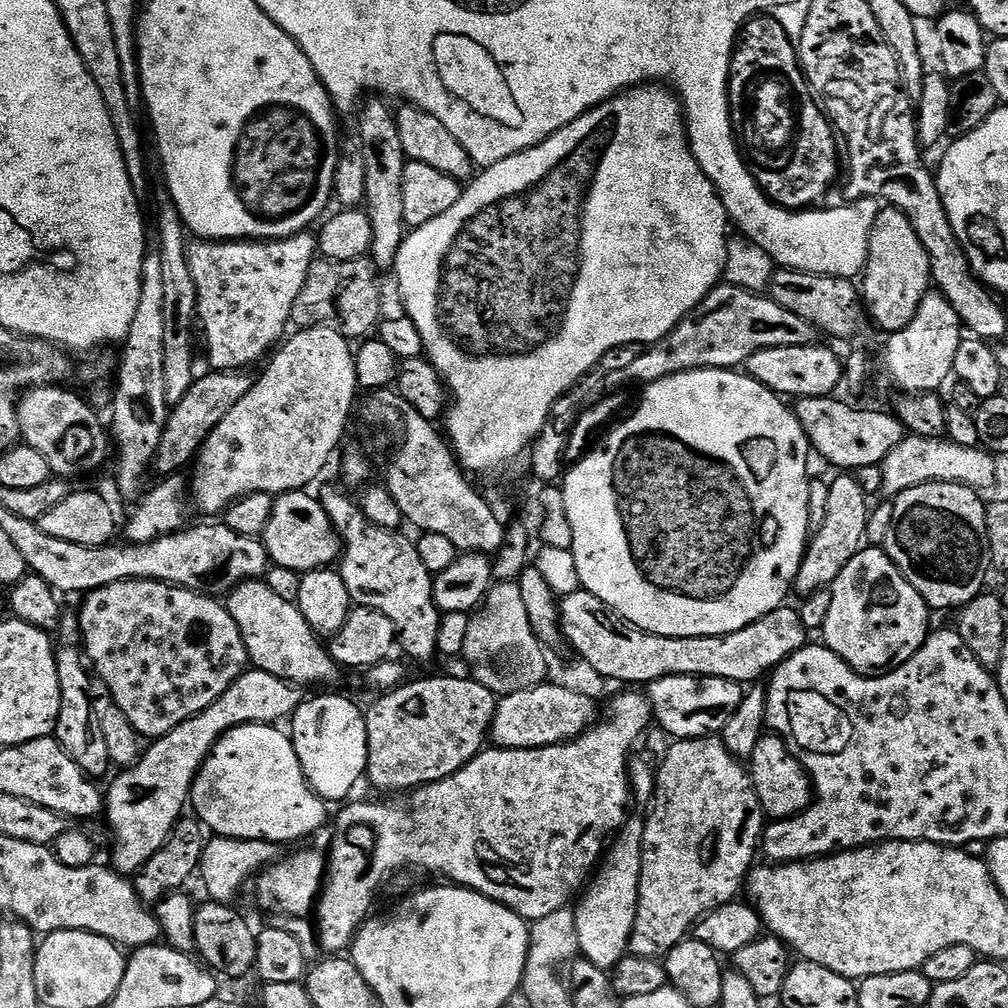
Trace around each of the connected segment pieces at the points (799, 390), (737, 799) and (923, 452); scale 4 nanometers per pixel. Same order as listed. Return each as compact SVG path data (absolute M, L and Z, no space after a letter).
M820 342L806 346L774 346L766 350L758 350L750 354L750 358L742 365L743 371L752 376L762 386L775 392L781 398L805 400L815 396L832 396L843 378L845 361L836 357L832 348L823 348Z
M715 735L703 736L697 740L676 740L668 748L668 753L664 756L660 768L656 772L656 794L654 803L651 805L652 813L644 820L644 841L642 842L642 878L638 886L638 906L636 907L636 917L634 918L634 930L632 931L632 943L630 952L633 956L641 956L647 960L664 958L669 955L672 948L679 946L686 937L695 929L696 923L708 912L720 908L723 904L733 903L736 896L745 887L748 873L752 871L757 863L756 852L761 851L762 837L766 827L766 817L762 806L758 802L758 794L752 785L752 778L749 769L741 761L726 750L724 741Z
M905 435L904 440L886 456L882 470L883 495L895 498L906 490L934 482L961 484L967 488L985 490L996 484L996 460L993 453L983 447L958 446L953 440L940 436Z

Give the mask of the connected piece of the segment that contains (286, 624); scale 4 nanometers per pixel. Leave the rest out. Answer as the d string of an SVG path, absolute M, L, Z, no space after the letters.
M243 580L226 596L230 618L238 622L242 642L248 651L253 669L274 674L274 678L287 680L289 684L332 684L342 675L342 669L326 647L325 641L302 618L298 605L284 601L270 590L263 580Z

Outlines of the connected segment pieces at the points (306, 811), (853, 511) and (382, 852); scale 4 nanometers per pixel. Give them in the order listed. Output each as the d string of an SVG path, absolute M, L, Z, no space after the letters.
M243 724L224 733L223 738L200 767L192 784L191 807L209 833L217 837L229 836L232 840L269 840L277 846L312 836L328 820L329 805L317 796L308 785L298 754L287 731L270 724Z
M855 475L837 476L840 477L829 486L828 497L824 500L824 517L820 520L820 529L811 533L796 575L794 588L797 593L800 591L801 597L831 586L838 578L838 574L842 574L844 567L861 551L868 534L869 496L864 493Z
M620 690L616 697L608 704L608 709L603 709L602 719L593 724L587 732L577 738L570 740L567 744L555 744L545 748L497 748L495 746L485 747L483 752L477 754L474 759L462 770L450 774L450 778L442 778L433 784L425 784L423 788L417 788L407 797L405 804L395 808L392 804L352 804L348 802L343 805L340 817L336 820L336 837L332 840L332 849L326 852L326 875L324 886L320 889L319 897L314 905L314 927L320 937L320 946L328 954L344 954L351 949L357 932L369 919L372 903L376 900L376 891L384 884L388 872L400 868L403 864L413 864L416 868L433 868L445 876L445 881L461 888L472 888L483 896L489 896L492 900L504 904L511 910L517 912L525 922L535 922L546 918L546 914L554 914L558 910L569 907L574 897L589 883L594 869L599 865L605 851L606 845L615 837L616 833L624 826L625 820L629 819L628 800L633 799L632 786L628 783L628 765L633 755L632 747L640 740L640 735L648 728L648 723L653 723L652 704L647 695L640 690Z

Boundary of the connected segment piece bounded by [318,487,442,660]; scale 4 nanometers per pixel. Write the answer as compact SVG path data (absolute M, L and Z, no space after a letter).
M343 487L340 488L322 489L318 492L318 499L340 534L342 555L338 571L342 582L346 582L346 590L350 590L353 605L386 614L396 631L399 651L404 651L412 660L430 659L440 640L442 613L434 602L433 573L422 566L416 540L403 536L403 531L391 532L371 524L360 513L359 503L353 497L351 500L343 492Z

